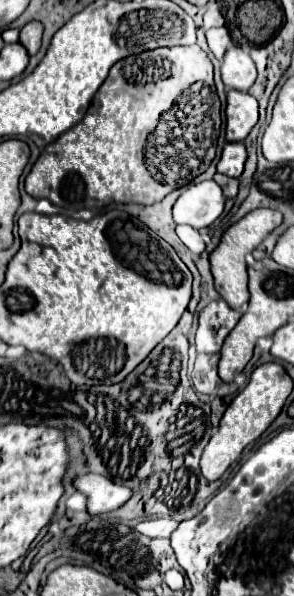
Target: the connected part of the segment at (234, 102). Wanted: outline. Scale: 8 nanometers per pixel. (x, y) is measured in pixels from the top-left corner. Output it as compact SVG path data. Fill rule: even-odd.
M228 90L226 96L226 140L242 142L258 122L258 102L254 96L238 90Z

